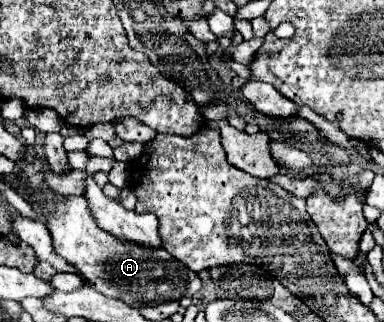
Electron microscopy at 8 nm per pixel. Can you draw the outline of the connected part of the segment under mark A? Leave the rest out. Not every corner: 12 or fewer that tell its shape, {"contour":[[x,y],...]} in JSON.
{"contour":[[53,196],[55,252],[127,306],[199,292],[167,250],[101,230],[83,196]]}

